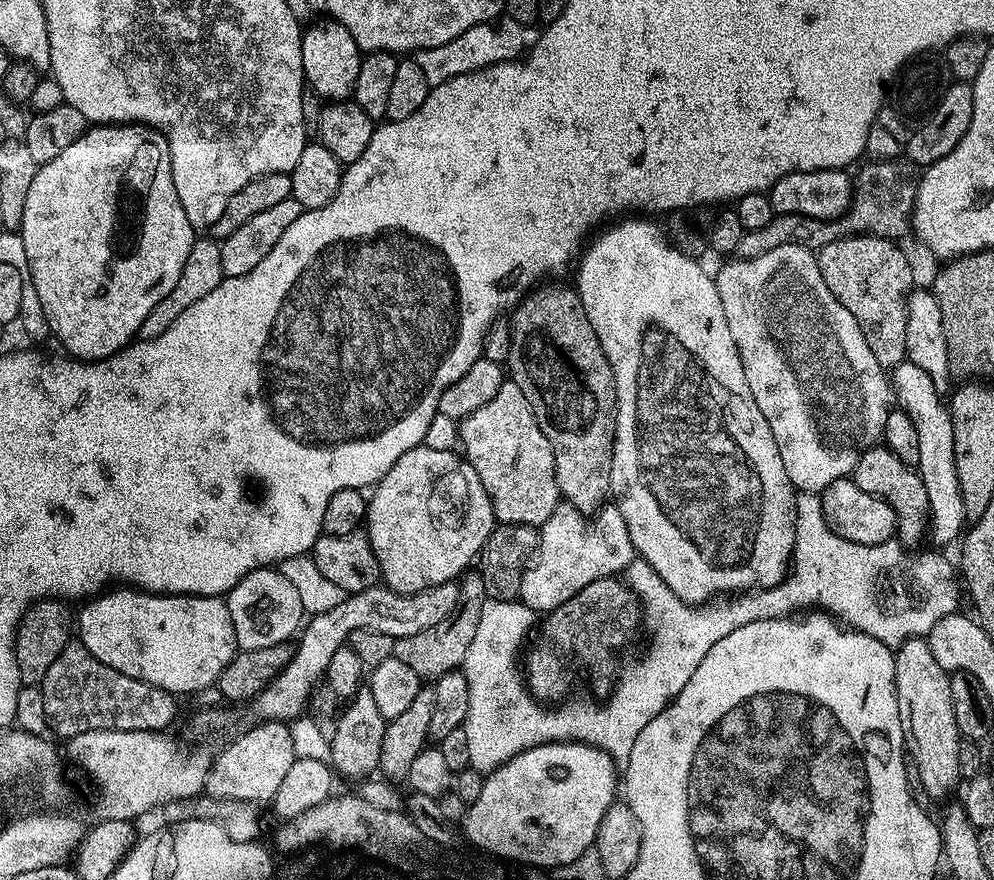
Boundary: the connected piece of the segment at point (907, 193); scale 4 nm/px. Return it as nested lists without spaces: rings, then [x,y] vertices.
[[[891,160],[865,163],[865,168],[854,176],[854,195],[852,204],[848,211],[842,216],[837,216],[834,220],[815,220],[809,216],[799,216],[798,214],[777,214],[767,226],[762,226],[762,230],[750,230],[745,232],[742,242],[738,242],[735,255],[742,260],[758,258],[758,254],[770,254],[770,250],[778,250],[778,246],[790,246],[797,244],[803,248],[819,250],[825,248],[830,242],[842,240],[845,236],[880,236],[884,240],[900,242],[904,235],[909,235],[912,223],[912,207],[916,205],[917,181],[912,180],[912,176],[904,168],[899,168],[899,163]]]

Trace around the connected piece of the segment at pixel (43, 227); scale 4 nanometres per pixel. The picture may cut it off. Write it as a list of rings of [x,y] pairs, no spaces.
[[[106,124],[89,127],[84,136],[78,138],[78,142],[73,142],[67,150],[62,150],[58,158],[37,167],[34,182],[30,182],[30,194],[26,194],[26,210],[22,214],[19,236],[22,245],[25,246],[30,277],[33,278],[39,301],[42,302],[51,335],[65,348],[63,351],[69,357],[90,361],[105,360],[107,356],[113,356],[115,352],[127,348],[137,339],[147,314],[177,285],[198,232],[193,228],[190,218],[186,218],[186,210],[182,210],[182,202],[178,198],[172,173],[172,159],[168,149],[168,137],[163,136],[155,128],[146,128],[142,124]]]

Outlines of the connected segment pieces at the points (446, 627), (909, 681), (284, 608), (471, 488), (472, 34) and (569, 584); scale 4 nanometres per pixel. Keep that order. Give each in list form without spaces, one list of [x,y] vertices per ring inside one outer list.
[[[465,571],[459,585],[458,602],[454,602],[454,610],[450,610],[450,614],[446,614],[442,622],[430,626],[430,630],[410,634],[410,638],[402,638],[393,643],[394,659],[406,662],[406,666],[410,666],[410,670],[414,670],[414,674],[425,681],[432,682],[442,674],[457,671],[464,663],[466,650],[470,650],[470,642],[474,642],[474,633],[478,631],[478,622],[482,618],[482,606],[486,599],[479,571]]]
[[[917,638],[914,640],[908,640],[905,644],[901,644],[899,648],[895,649],[894,655],[896,657],[896,661],[894,662],[894,674],[896,675],[896,697],[898,698],[898,710],[900,711],[900,717],[902,718],[902,726],[904,728],[902,732],[907,751],[909,748],[912,758],[916,762],[916,770],[914,766],[915,775],[917,772],[920,778],[920,784],[924,787],[924,792],[930,799],[944,800],[951,794],[952,791],[952,795],[957,791],[958,785],[962,780],[958,762],[959,742],[962,737],[958,730],[958,722],[954,722],[954,702],[950,698],[950,682],[952,681],[952,677],[946,669],[943,669],[942,666],[938,666],[938,661],[934,658],[934,655],[932,655],[927,639]]]
[[[272,566],[247,572],[227,593],[226,599],[234,622],[236,646],[240,650],[258,650],[262,646],[291,641],[291,636],[293,639],[301,631],[306,616],[293,583]]]
[[[423,446],[406,450],[370,492],[366,535],[380,567],[380,580],[394,592],[411,594],[456,580],[479,557],[497,518],[482,482],[463,455],[455,451],[430,450]]]
[[[504,14],[497,19],[482,22],[478,26],[470,26],[470,30],[458,34],[458,38],[450,38],[450,42],[442,46],[424,48],[415,53],[414,59],[418,62],[418,66],[422,66],[422,74],[426,74],[428,85],[435,86],[458,74],[470,74],[474,70],[482,70],[498,62],[519,60],[536,44],[537,35],[537,29],[533,25],[511,20],[507,14]]]
[[[560,502],[553,513],[546,518],[544,524],[541,524],[538,528],[538,543],[534,553],[534,562],[529,563],[528,567],[524,569],[519,599],[527,608],[532,609],[533,613],[547,614],[553,612],[555,608],[562,606],[562,602],[570,602],[570,598],[574,598],[574,594],[578,594],[578,590],[582,590],[582,586],[590,586],[590,582],[594,582],[599,576],[616,576],[617,574],[623,573],[624,569],[627,568],[635,556],[636,548],[630,542],[630,530],[626,530],[626,518],[622,518],[619,508],[615,506],[605,506],[601,508],[599,512],[595,513],[594,518],[589,518],[585,513],[579,512],[573,504]]]

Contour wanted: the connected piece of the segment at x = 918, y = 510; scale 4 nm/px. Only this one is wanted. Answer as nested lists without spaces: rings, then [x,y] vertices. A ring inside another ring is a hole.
[[[877,446],[869,448],[862,454],[854,473],[854,479],[858,486],[862,486],[862,490],[866,490],[866,494],[884,497],[890,510],[894,510],[896,515],[895,539],[905,546],[923,542],[924,532],[926,536],[930,528],[928,495],[920,473],[913,465],[902,462],[902,458],[898,458],[898,454],[894,454],[890,449]]]

